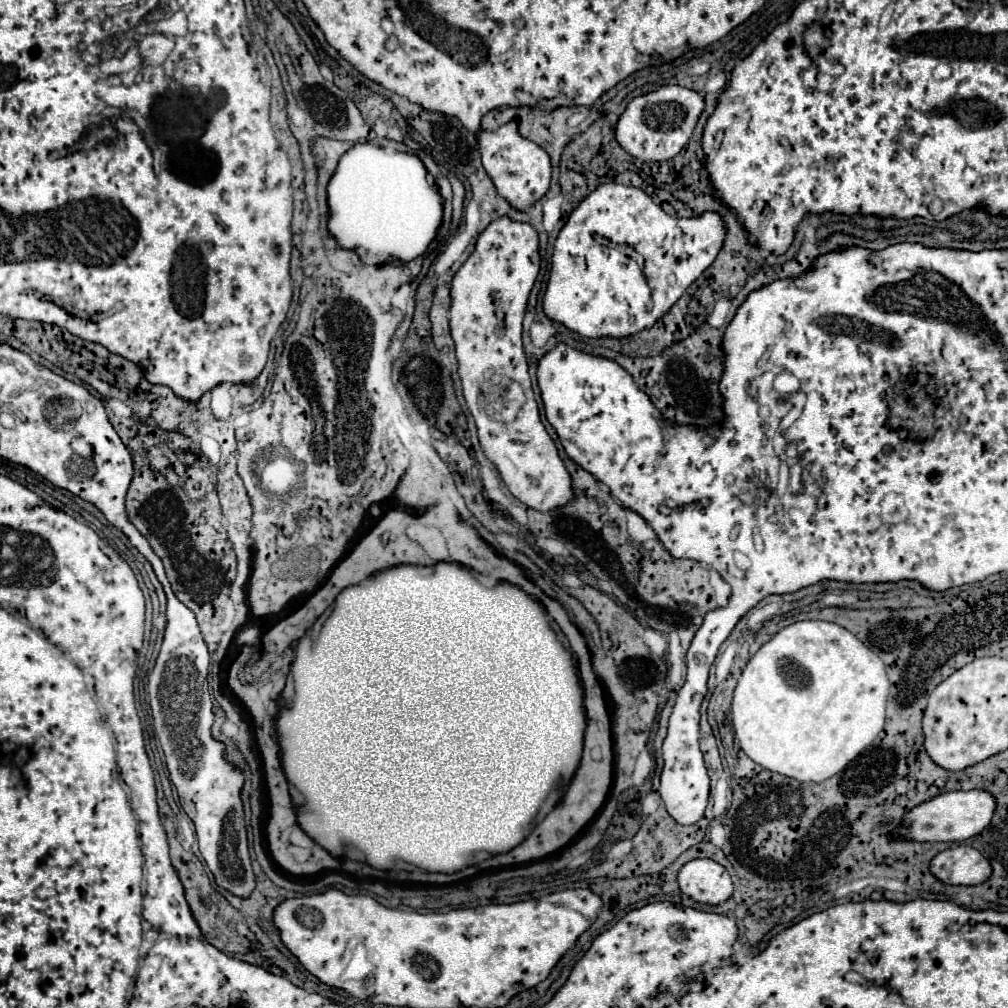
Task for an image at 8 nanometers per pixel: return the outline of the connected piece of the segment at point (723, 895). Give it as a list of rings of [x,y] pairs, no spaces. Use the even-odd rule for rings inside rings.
[[[710,858],[686,862],[678,872],[678,884],[684,894],[700,904],[716,906],[732,896],[732,878],[728,870]]]

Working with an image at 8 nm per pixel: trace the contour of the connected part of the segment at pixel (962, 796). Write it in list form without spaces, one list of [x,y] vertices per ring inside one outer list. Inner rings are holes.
[[[984,790],[942,792],[934,796],[934,800],[926,800],[926,804],[918,804],[918,808],[906,812],[898,836],[906,836],[906,840],[914,842],[960,842],[980,834],[990,824],[994,806],[994,798]]]

